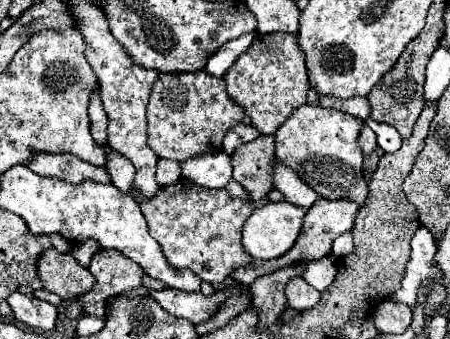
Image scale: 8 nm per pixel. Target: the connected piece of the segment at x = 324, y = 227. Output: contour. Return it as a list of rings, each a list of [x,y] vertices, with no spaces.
[[[319,198],[311,208],[309,212],[305,214],[305,224],[303,224],[303,230],[295,242],[295,246],[283,254],[281,258],[275,258],[275,260],[269,260],[269,262],[263,262],[263,260],[253,260],[249,262],[247,266],[241,266],[237,270],[233,270],[231,278],[243,286],[249,286],[253,280],[257,280],[259,276],[265,276],[265,274],[271,274],[279,268],[285,268],[285,266],[291,266],[291,264],[297,264],[297,262],[303,262],[303,260],[317,260],[317,258],[323,258],[323,256],[329,256],[331,254],[331,244],[337,236],[349,232],[353,228],[353,222],[355,222],[355,216],[357,216],[357,210],[359,206],[353,202],[353,200],[327,200],[327,198]]]

